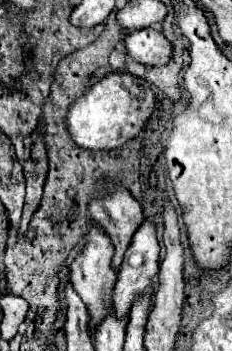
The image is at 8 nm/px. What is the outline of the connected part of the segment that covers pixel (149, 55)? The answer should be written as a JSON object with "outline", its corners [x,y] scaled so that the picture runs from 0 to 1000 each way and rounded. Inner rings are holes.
{"outline":[[[621,80],[543,103],[543,148],[603,182],[707,188],[741,160],[741,120],[681,85]]]}

